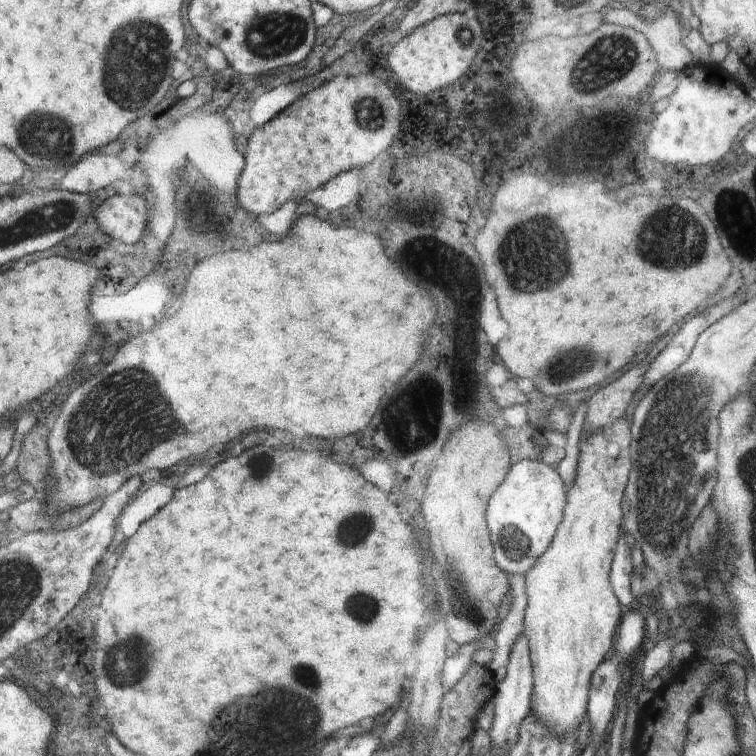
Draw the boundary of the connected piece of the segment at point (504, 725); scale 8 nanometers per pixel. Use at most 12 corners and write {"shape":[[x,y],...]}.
{"shape":[[522,634],[491,699],[491,744],[503,749],[532,712],[533,672]]}

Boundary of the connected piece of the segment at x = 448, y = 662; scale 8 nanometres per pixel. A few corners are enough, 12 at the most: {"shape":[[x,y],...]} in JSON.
{"shape":[[493,634],[463,644],[445,660],[441,683],[446,691],[472,666],[474,652],[495,650]]}

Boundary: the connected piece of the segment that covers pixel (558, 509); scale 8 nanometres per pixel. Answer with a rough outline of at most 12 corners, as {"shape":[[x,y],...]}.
{"shape":[[512,465],[486,510],[498,568],[525,576],[562,520],[565,482]]}

